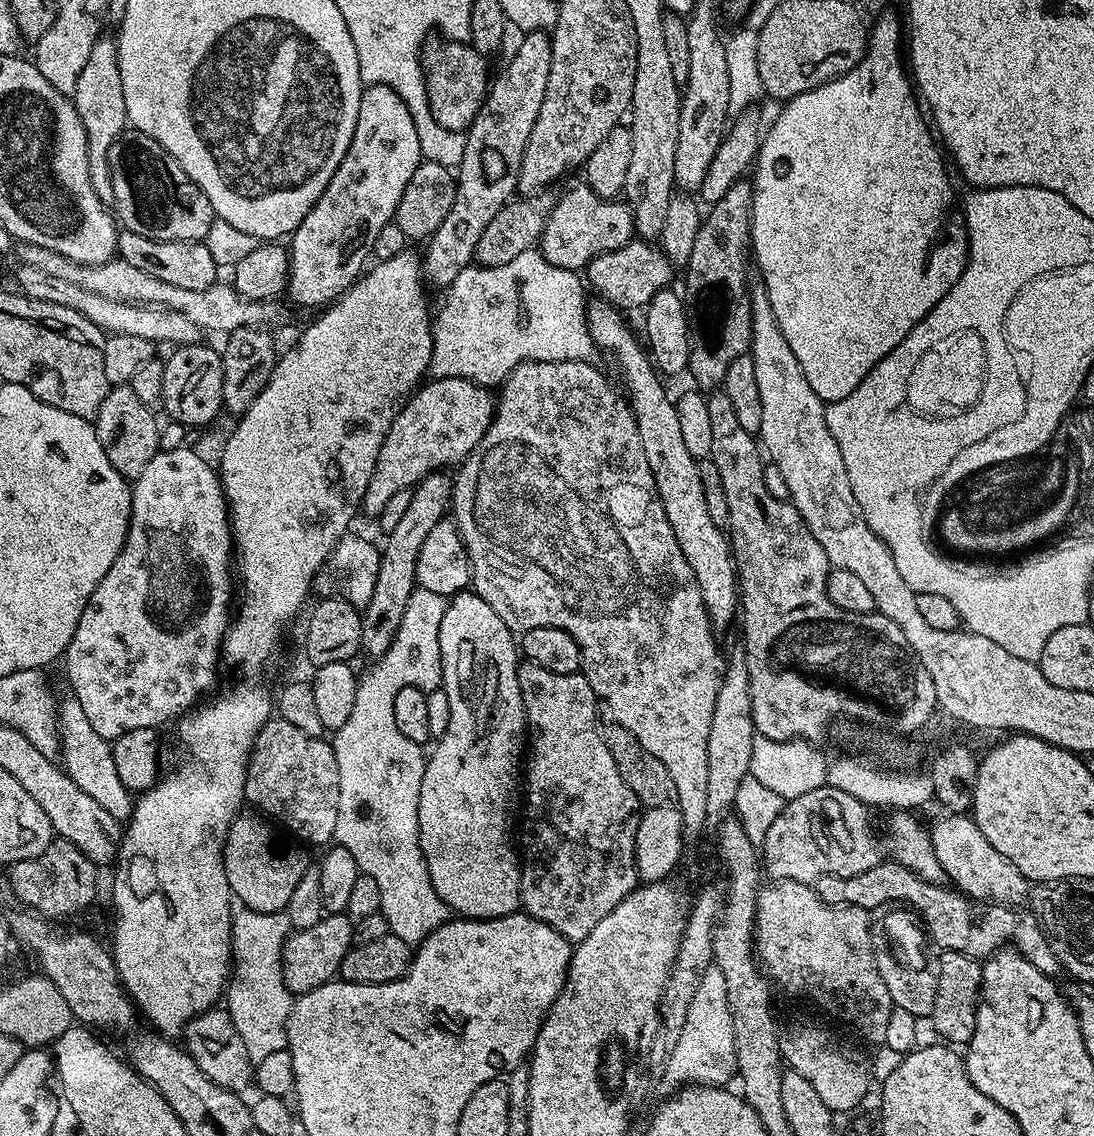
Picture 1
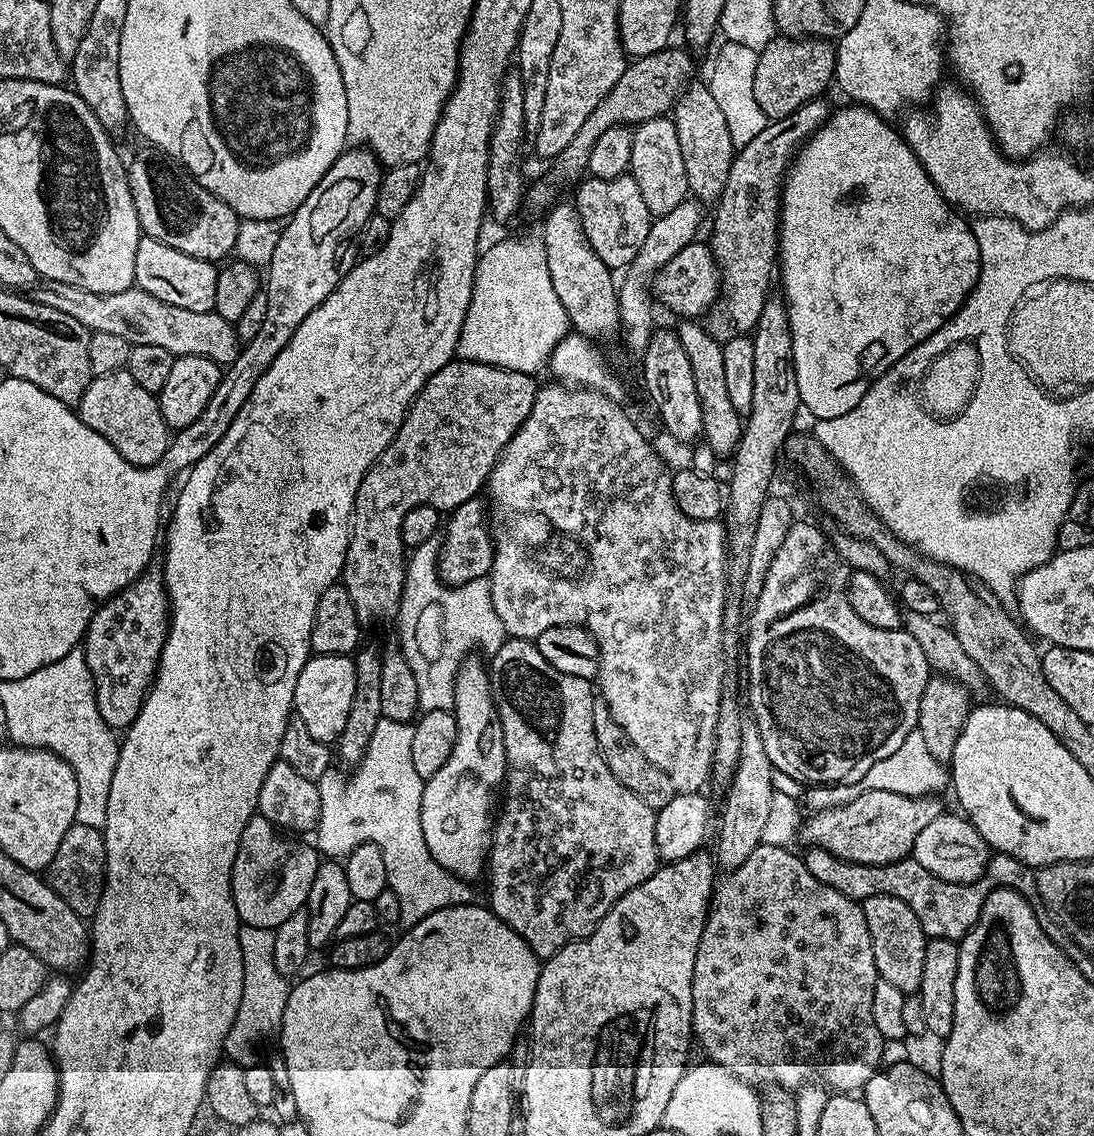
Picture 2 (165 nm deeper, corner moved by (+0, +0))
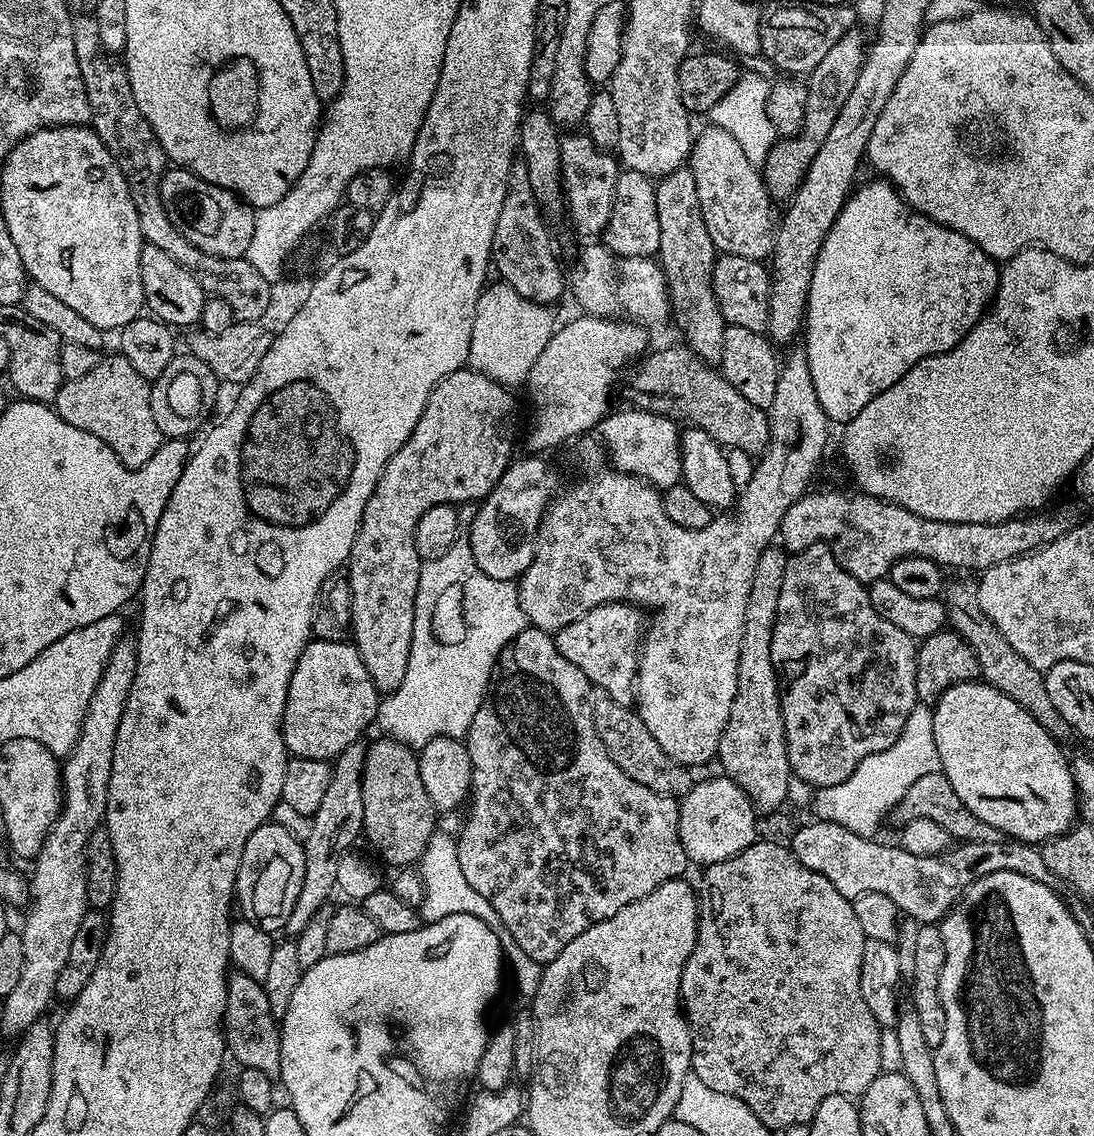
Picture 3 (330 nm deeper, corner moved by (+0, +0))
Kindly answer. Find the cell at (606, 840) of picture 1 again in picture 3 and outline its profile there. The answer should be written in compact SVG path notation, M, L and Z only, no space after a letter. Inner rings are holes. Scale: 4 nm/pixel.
M529 626L520 631L512 639L512 642L500 651L500 656L496 659L496 668L492 671L492 682L488 685L488 692L484 695L484 701L478 710L478 714L474 714L474 722L470 722L470 730L466 737L470 762L472 763L472 790L470 793L472 809L469 810L468 817L464 820L464 829L458 832L456 836L458 862L462 865L462 874L466 874L466 879L470 882L470 886L474 886L474 890L478 890L478 894L482 894L482 898L486 898L486 902L490 902L490 906L494 906L507 939L518 942L518 946L522 946L522 951L525 954L530 954L530 958L534 958L542 966L549 964L554 958L558 958L558 954L562 954L562 950L566 950L566 946L570 946L570 942L574 942L574 938L578 938L578 934L582 934L582 930L590 930L590 926L594 926L598 922L618 914L618 910L622 910L622 906L630 906L630 902L638 902L638 898L646 898L646 894L650 894L650 890L658 890L658 886L662 886L662 882L681 879L685 875L684 871L690 868L688 855L686 850L682 850L682 838L678 834L680 806L677 797L654 794L654 790L650 790L647 786L642 786L642 782L634 782L634 778L630 778L630 774L622 774L622 770L618 770L618 765L614 763L614 758L610 758L610 754L606 754L606 746L602 746L602 738L598 738L598 730L594 730L592 702L590 699L593 692L594 685L586 678L586 674L582 674L582 670L578 670L578 666L574 666L574 662L566 662L566 658L562 658L553 633L544 632L540 628Z

